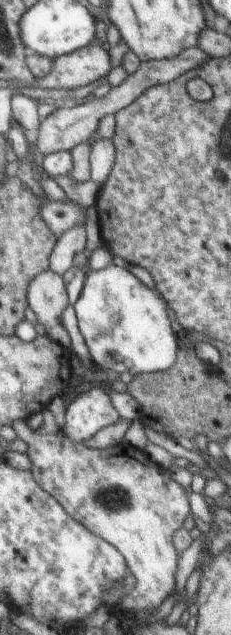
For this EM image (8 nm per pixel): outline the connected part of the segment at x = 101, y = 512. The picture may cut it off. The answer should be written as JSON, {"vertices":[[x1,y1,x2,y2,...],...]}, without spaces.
{"vertices":[[61,432,47,435,25,436,27,442,25,456,29,458,30,473,35,482,55,498,57,502,80,524,85,525,97,537,111,544,128,562,133,586,129,596,110,614,119,618,125,612,141,612,157,608,175,590,175,568,177,554,171,546,173,532,183,524,189,514,189,504,183,488,169,478,169,471,161,472,143,453,134,452,125,444,104,448,87,448,82,443,73,444]]}

